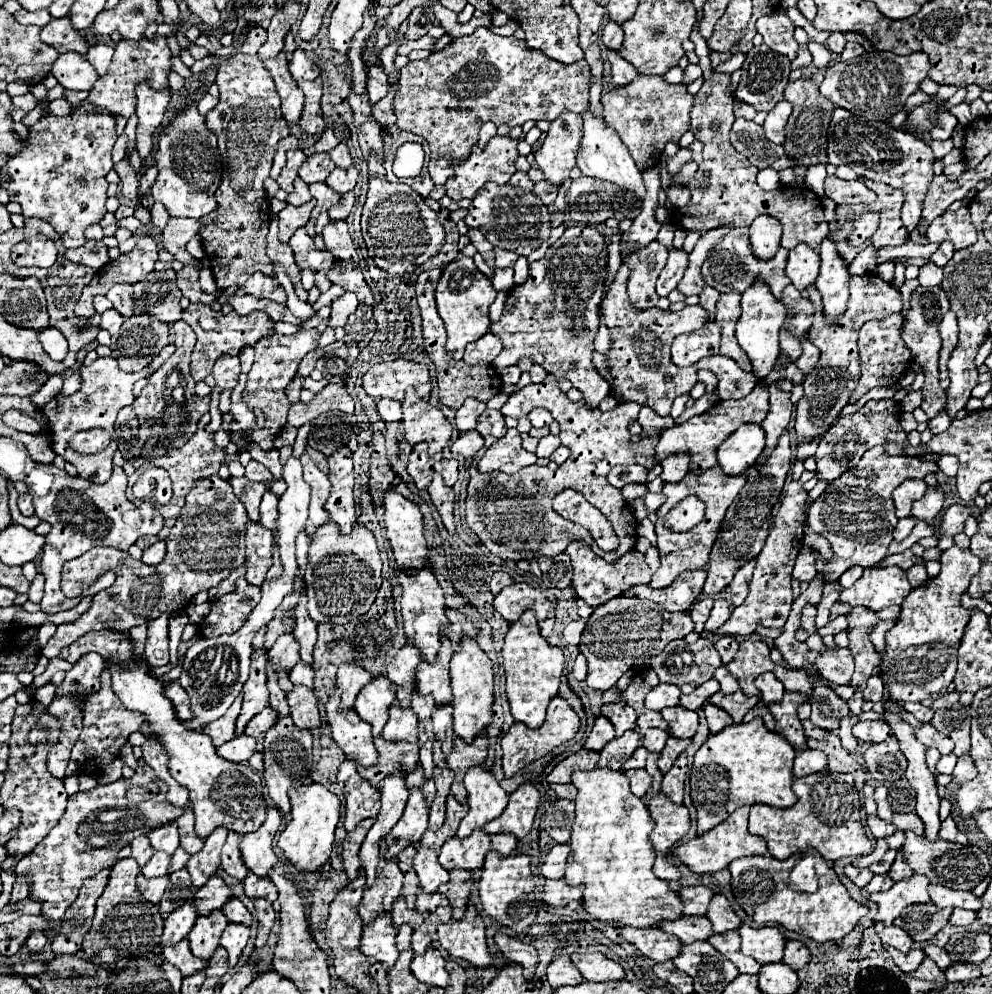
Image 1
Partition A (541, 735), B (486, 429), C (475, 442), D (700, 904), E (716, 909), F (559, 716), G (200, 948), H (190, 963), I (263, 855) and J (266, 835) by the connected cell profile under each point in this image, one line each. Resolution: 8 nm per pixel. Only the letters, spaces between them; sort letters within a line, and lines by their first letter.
A F
B
C
D
E
G
H
I J

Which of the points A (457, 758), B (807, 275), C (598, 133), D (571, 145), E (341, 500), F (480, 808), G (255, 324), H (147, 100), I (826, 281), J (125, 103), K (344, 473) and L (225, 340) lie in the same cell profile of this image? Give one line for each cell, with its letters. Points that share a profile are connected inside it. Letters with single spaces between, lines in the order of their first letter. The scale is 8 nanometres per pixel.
A
B
C
D
E K
F
G L
H
I
J

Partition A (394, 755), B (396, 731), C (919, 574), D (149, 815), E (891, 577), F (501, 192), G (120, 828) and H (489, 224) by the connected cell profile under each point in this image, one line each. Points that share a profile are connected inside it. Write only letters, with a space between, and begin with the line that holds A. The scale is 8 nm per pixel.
A
B
C
D G
E
F H

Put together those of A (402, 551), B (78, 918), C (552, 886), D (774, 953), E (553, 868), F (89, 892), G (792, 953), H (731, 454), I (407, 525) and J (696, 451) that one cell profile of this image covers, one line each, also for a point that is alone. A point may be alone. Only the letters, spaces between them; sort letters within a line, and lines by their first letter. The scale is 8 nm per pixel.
A I
B F
C
D
E
G
H
J

